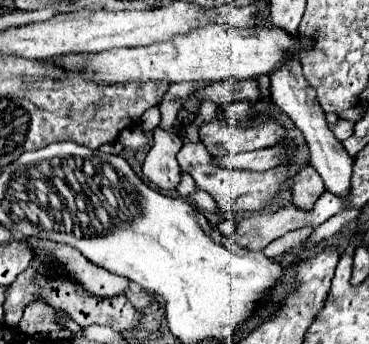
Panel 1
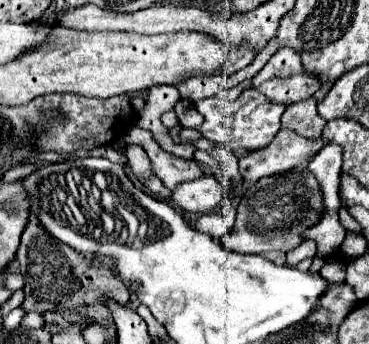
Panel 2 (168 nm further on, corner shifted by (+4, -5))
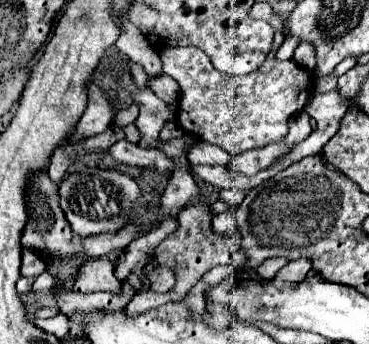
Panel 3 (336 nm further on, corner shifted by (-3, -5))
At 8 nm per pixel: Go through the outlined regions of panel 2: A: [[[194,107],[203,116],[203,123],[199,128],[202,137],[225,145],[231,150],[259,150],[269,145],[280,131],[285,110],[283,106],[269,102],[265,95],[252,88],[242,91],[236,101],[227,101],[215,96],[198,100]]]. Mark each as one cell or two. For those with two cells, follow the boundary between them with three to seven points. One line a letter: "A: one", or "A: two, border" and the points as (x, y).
A: one

